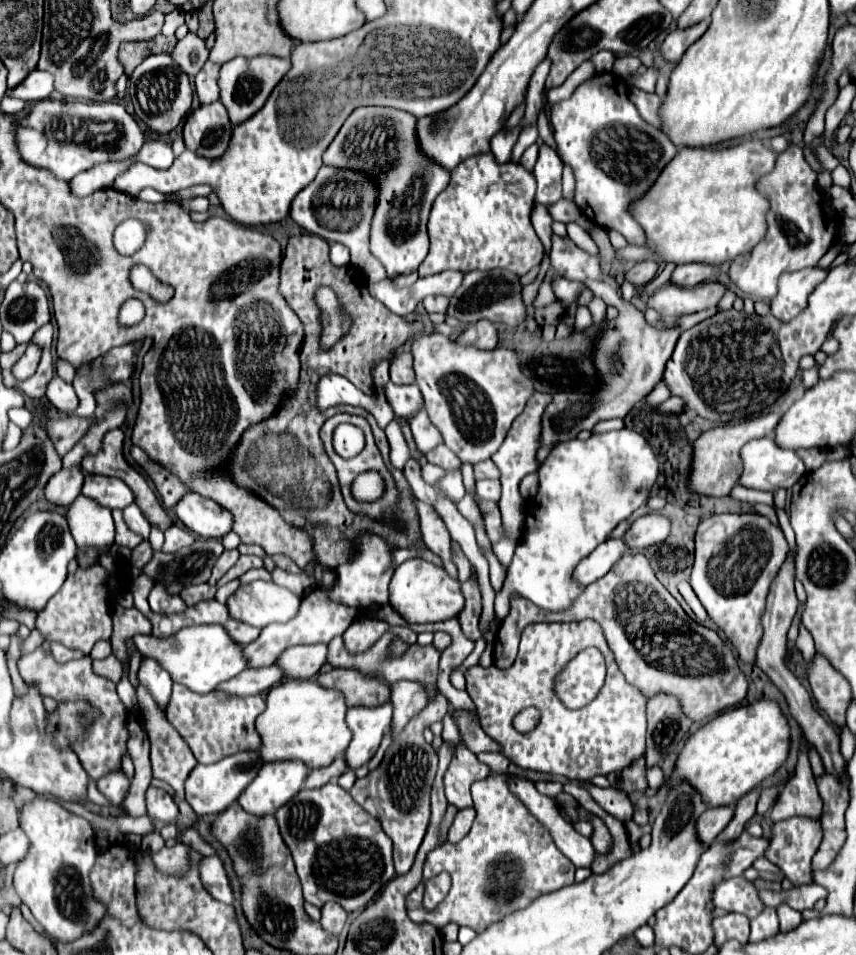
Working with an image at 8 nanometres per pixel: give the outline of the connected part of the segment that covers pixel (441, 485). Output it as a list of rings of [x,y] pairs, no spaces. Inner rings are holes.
[[[447,470],[447,474],[445,474],[441,480],[437,480],[435,488],[437,488],[447,500],[451,500],[451,502],[457,504],[457,502],[463,498],[463,494],[465,494],[465,486],[463,486],[463,482],[461,482],[461,470]]]

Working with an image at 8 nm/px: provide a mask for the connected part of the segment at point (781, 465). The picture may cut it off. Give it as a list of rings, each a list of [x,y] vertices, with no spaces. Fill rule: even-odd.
[[[763,436],[763,438],[751,440],[749,444],[745,444],[745,448],[741,450],[741,458],[743,458],[743,474],[741,474],[739,482],[745,488],[755,488],[755,490],[785,488],[787,490],[787,488],[795,486],[801,480],[801,476],[805,476],[805,464],[797,456],[797,452],[777,446],[771,436]]]

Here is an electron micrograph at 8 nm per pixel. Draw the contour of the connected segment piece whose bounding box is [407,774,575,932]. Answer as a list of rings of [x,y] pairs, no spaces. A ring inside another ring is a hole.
[[[491,774],[487,780],[479,780],[471,786],[471,794],[477,810],[473,828],[459,844],[441,844],[427,854],[423,880],[407,896],[409,916],[419,924],[433,924],[437,930],[455,922],[483,932],[507,912],[525,908],[535,896],[575,882],[575,866],[549,840],[549,832],[529,816],[529,810],[509,796],[505,774]],[[441,872],[451,874],[451,890],[433,912],[425,912],[421,906],[425,882]]]

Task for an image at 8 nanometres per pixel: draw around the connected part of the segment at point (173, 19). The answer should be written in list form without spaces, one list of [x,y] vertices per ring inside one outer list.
[[[176,9],[165,15],[165,20],[161,34],[164,36],[174,36],[179,26],[185,23],[185,12],[182,9]]]

